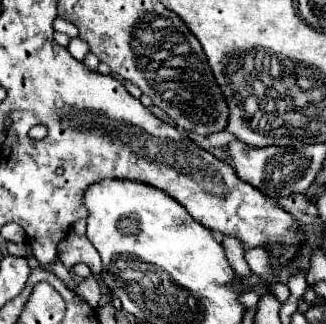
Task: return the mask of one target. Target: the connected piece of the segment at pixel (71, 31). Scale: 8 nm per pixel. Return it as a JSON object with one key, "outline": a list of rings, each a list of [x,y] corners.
{"outline":[[[56,17],[56,19],[54,19],[52,27],[54,27],[54,31],[66,33],[68,37],[76,37],[76,35],[78,35],[78,29],[76,29],[70,21],[64,21],[64,19],[60,19],[60,17]]]}

